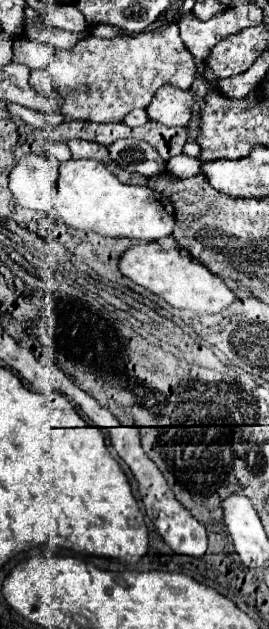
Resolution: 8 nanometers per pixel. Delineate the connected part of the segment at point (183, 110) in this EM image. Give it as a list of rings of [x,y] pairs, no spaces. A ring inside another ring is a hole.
[[[164,84],[164,88],[160,88],[152,98],[146,112],[150,120],[160,122],[164,126],[186,126],[192,118],[194,102],[196,100],[192,90],[172,88]]]

